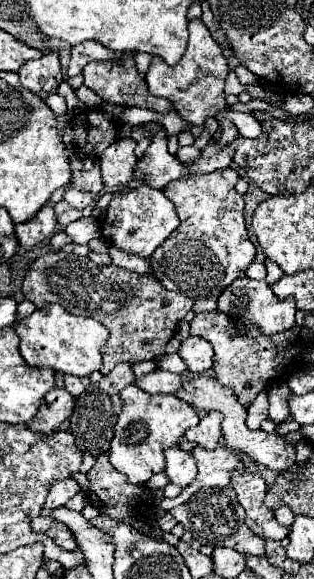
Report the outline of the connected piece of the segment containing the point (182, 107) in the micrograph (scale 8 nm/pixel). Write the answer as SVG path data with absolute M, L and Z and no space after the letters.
M195 18L189 22L189 42L181 60L175 66L165 66L163 58L153 56L153 62L145 74L145 82L149 86L149 94L171 100L183 120L203 126L205 118L217 116L227 106L225 104L227 74L229 68L221 46L213 40L211 32L201 22L201 18Z

